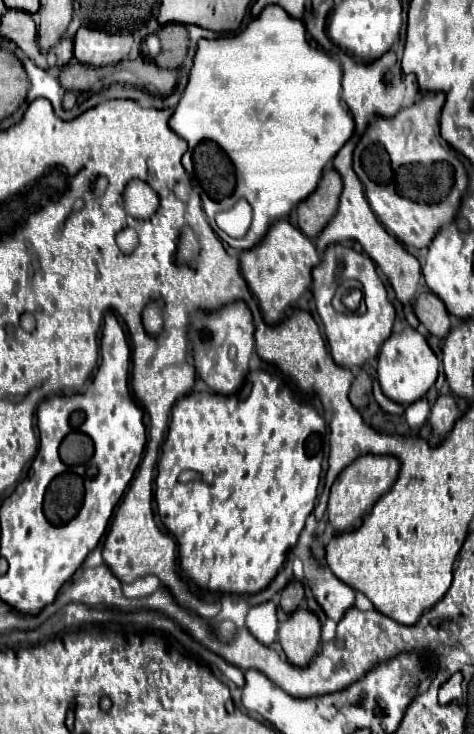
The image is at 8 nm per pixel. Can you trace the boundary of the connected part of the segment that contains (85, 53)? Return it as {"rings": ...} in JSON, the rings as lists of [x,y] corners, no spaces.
{"rings":[[[80,27],[74,35],[74,57],[86,65],[112,65],[128,57],[132,33],[112,33],[92,27]]]}

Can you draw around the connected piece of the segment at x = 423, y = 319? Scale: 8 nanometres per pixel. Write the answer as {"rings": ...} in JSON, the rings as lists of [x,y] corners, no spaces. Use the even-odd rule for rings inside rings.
{"rings":[[[424,289],[416,297],[414,311],[416,311],[416,317],[420,319],[420,323],[424,323],[424,327],[432,335],[444,337],[450,331],[450,315],[448,315],[442,299],[438,299],[438,295],[434,295],[432,291]]]}

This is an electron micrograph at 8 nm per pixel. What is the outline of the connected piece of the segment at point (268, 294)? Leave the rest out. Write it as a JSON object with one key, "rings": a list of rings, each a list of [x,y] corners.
{"rings":[[[280,219],[278,223],[274,223],[260,243],[240,251],[242,275],[250,291],[258,297],[266,323],[274,325],[284,319],[286,315],[284,311],[290,305],[294,305],[296,299],[310,287],[312,269],[318,265],[318,261],[320,261],[318,251],[310,243],[310,239],[304,237],[304,233],[294,225],[290,225],[290,221],[286,219]]]}

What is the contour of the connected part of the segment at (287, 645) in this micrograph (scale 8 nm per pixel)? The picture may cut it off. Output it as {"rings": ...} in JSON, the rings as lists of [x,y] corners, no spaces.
{"rings":[[[300,607],[292,615],[288,615],[284,623],[280,623],[278,639],[288,661],[304,667],[318,651],[320,621],[310,609]]]}

